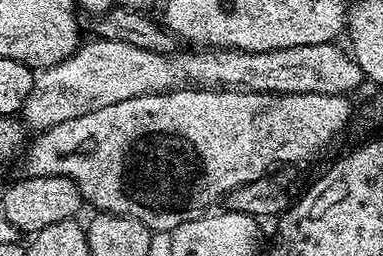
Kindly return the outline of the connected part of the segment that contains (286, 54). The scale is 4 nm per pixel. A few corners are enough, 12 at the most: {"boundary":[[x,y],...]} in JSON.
{"boundary":[[81,43],[37,71],[29,129],[181,86],[343,96],[339,43],[158,54]]}

